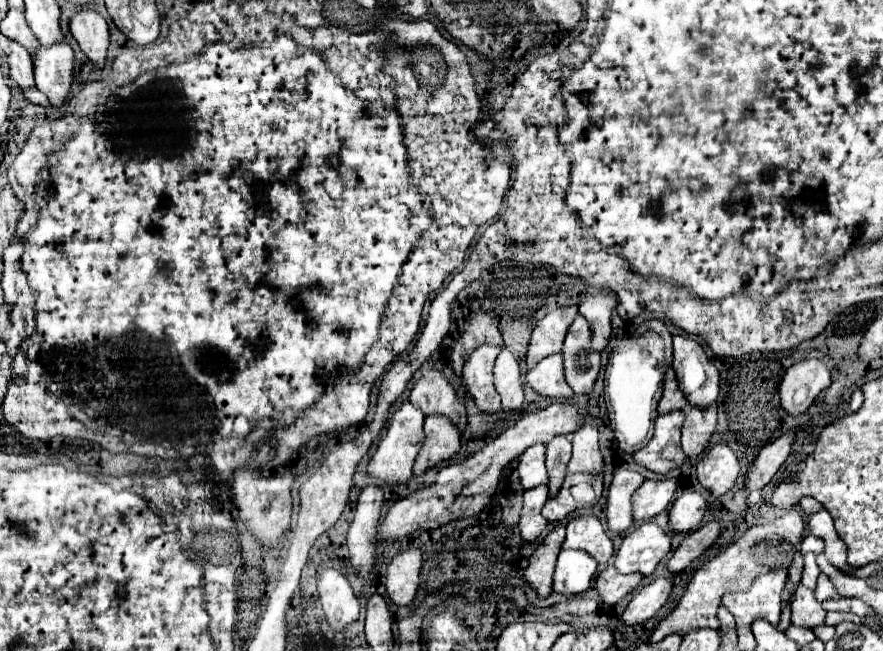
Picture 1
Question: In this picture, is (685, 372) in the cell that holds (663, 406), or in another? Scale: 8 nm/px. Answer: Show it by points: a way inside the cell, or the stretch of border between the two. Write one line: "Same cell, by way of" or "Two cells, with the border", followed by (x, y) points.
Two cells, with the border (671, 367), (674, 369), (676, 380), (678, 381), (678, 386), (682, 389), (682, 392), (684, 393), (686, 400), (688, 400), (689, 402), (689, 405)

